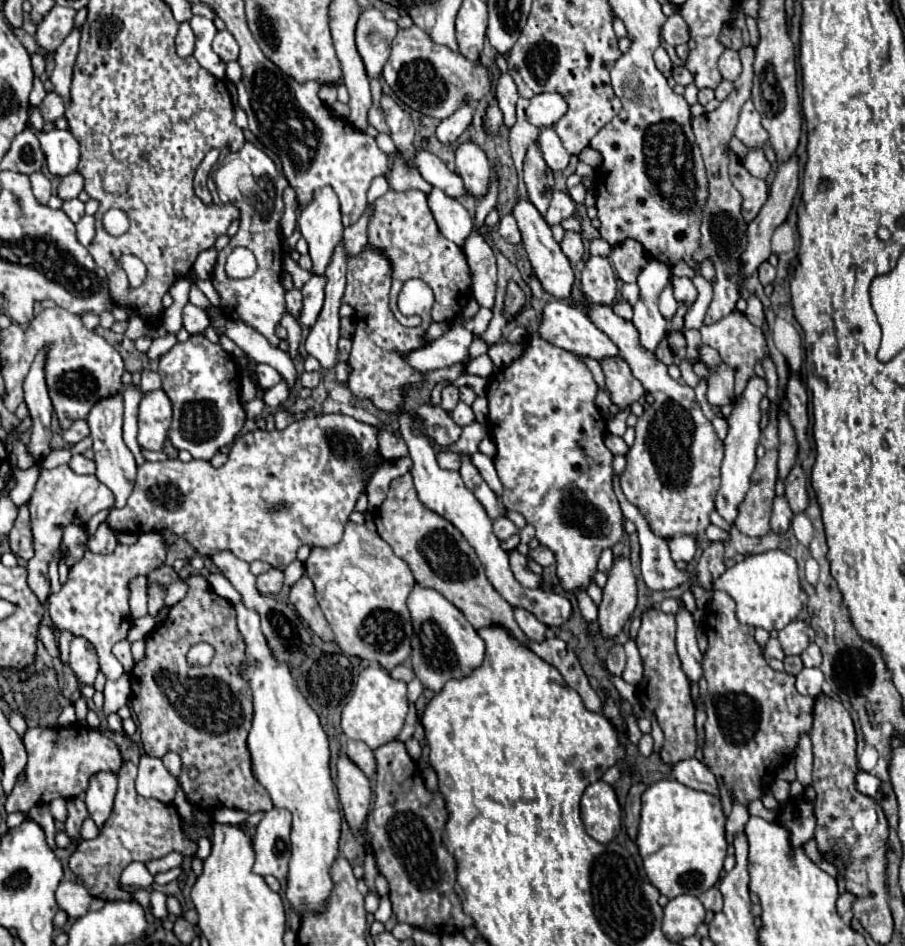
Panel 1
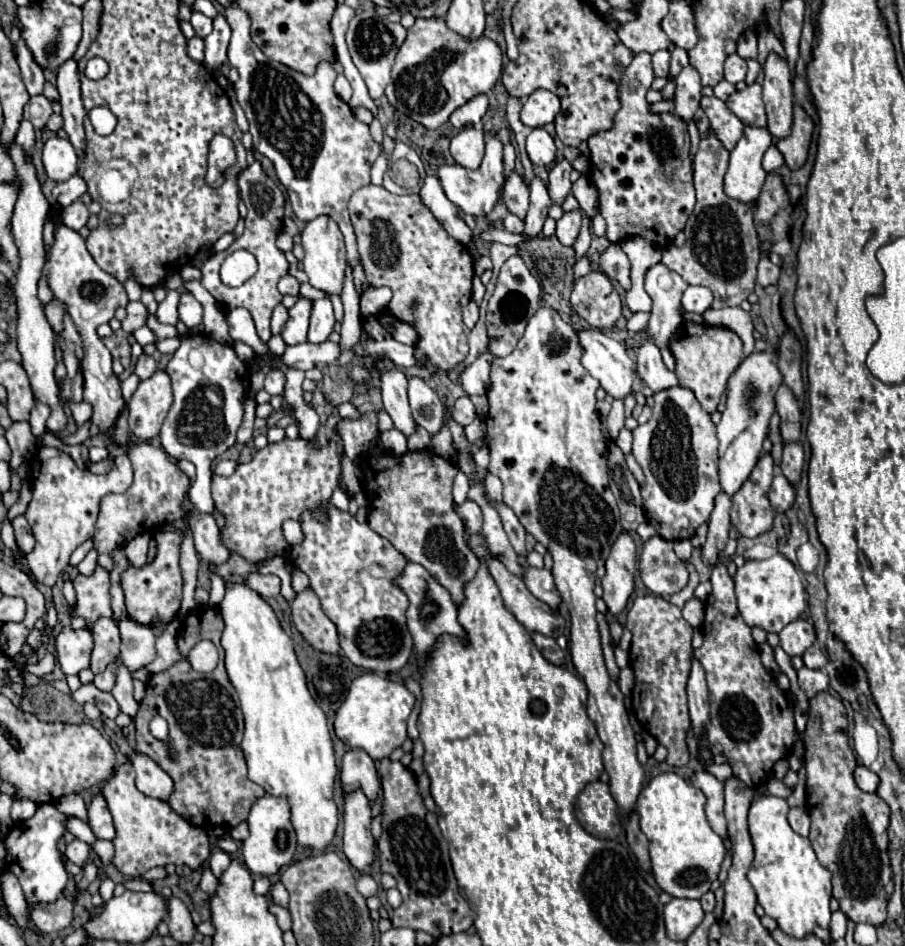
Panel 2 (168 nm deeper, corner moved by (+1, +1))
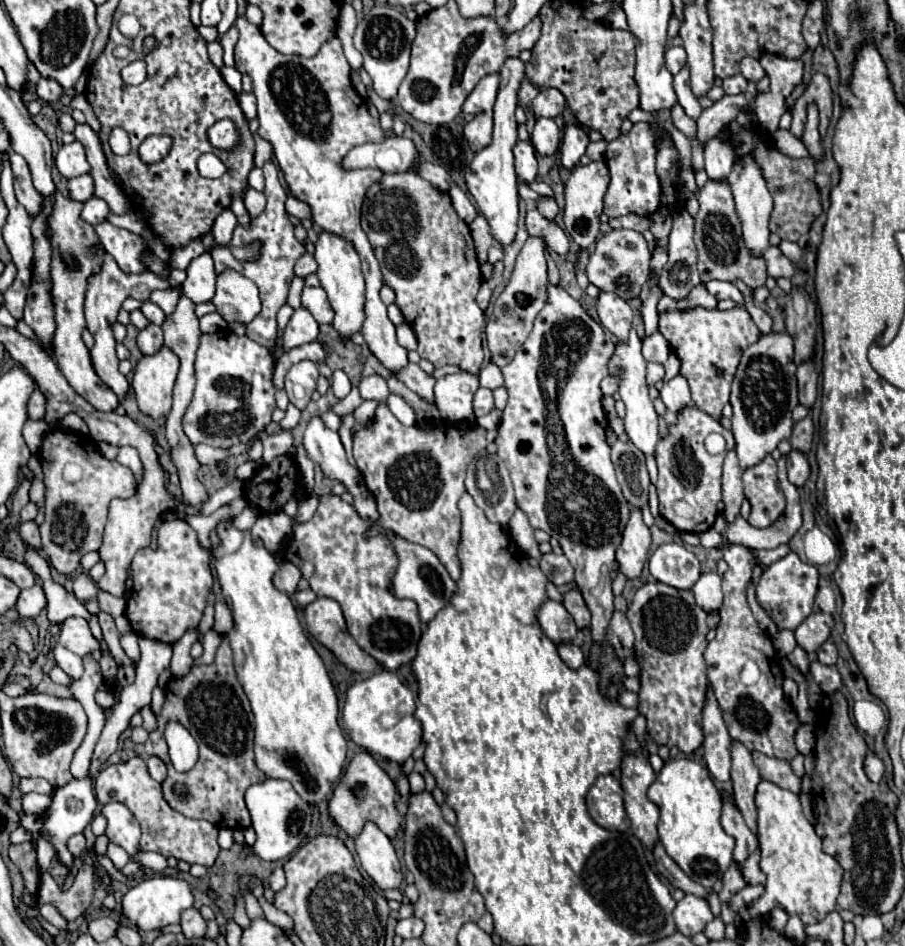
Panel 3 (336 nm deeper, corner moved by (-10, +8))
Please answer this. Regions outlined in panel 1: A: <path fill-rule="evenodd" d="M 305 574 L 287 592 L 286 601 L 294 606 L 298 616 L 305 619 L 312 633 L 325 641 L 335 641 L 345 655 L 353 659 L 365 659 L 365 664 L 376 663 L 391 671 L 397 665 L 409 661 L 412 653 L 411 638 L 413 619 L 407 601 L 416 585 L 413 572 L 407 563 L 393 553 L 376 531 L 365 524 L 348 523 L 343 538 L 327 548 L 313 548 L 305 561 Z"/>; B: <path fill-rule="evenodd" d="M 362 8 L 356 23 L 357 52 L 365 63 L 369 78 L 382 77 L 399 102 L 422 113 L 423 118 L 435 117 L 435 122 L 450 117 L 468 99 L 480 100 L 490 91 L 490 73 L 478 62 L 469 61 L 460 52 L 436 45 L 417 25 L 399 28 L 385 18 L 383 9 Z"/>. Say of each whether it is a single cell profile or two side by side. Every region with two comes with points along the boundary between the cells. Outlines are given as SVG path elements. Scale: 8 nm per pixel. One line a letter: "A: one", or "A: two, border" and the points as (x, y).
A: two, border (305, 573), (314, 586), (316, 602), (328, 622), (334, 640)
B: two, border (399, 28), (390, 42), (389, 53), (382, 67), (381, 76)

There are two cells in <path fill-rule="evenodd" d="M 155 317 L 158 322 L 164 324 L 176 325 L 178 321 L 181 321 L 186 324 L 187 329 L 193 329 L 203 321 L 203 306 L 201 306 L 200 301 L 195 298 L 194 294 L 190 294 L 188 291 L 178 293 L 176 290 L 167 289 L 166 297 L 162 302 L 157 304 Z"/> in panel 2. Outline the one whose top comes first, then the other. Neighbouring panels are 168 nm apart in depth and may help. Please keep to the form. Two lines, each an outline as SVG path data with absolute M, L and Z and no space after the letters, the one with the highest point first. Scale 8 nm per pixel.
M167 289L166 297L157 304L155 317L158 322L176 325L179 321L178 303L180 303L180 293L176 290Z
M190 292L180 293L180 303L178 303L179 321L186 324L187 329L193 329L203 321L203 306L200 301Z

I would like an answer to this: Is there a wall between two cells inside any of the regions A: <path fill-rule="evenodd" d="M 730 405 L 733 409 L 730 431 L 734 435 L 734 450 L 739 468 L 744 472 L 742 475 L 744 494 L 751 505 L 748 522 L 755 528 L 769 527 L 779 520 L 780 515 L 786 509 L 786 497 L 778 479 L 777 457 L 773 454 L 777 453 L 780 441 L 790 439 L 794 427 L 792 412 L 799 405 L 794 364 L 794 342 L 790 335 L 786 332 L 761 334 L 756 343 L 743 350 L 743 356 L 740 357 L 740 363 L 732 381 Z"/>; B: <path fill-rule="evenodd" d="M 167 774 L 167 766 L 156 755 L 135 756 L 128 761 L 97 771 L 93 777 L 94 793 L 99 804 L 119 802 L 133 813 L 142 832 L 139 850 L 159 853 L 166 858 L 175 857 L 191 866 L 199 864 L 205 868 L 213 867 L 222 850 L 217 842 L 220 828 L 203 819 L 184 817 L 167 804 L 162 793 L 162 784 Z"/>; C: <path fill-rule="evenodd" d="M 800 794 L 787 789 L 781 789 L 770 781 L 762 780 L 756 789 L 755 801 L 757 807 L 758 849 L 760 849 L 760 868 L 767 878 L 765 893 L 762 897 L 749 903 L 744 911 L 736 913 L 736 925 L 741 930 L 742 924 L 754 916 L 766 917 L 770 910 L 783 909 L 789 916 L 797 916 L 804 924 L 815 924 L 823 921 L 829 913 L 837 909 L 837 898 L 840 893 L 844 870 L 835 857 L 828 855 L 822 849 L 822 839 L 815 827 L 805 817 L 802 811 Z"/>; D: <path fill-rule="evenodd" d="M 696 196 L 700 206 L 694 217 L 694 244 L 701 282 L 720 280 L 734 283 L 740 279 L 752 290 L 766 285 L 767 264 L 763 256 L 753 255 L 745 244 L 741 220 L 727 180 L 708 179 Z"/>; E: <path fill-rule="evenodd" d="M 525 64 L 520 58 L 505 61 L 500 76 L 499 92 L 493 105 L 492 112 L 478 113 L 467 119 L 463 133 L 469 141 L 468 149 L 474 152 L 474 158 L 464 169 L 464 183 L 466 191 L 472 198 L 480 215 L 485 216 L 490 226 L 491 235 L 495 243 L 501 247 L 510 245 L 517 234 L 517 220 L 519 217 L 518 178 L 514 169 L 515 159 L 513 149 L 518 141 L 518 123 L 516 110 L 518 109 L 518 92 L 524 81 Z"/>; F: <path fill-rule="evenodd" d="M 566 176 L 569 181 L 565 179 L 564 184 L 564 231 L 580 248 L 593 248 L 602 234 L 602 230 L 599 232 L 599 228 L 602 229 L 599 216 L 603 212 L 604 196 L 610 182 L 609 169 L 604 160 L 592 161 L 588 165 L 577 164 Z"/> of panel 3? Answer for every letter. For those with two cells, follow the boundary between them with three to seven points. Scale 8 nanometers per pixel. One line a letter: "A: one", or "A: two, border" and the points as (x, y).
A: two, border (772, 454), (767, 454), (743, 471)
B: two, border (147, 757), (145, 762), (148, 773), (161, 784)
C: one
D: one
E: two, border (492, 112), (493, 126), (490, 142), (475, 153)
F: one

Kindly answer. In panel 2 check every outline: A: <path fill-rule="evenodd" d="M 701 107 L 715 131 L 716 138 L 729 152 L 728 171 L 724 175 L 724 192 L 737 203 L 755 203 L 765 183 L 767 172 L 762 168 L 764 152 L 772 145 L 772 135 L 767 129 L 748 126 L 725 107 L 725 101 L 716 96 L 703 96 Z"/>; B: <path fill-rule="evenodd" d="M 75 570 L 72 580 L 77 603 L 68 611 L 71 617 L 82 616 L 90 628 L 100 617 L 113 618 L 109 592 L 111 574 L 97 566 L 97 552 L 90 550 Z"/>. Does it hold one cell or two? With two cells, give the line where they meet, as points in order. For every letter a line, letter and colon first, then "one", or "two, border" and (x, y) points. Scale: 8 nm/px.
A: two, border (745, 125), (735, 146), (729, 153)
B: two, border (97, 566), (91, 575), (87, 576), (76, 572)

